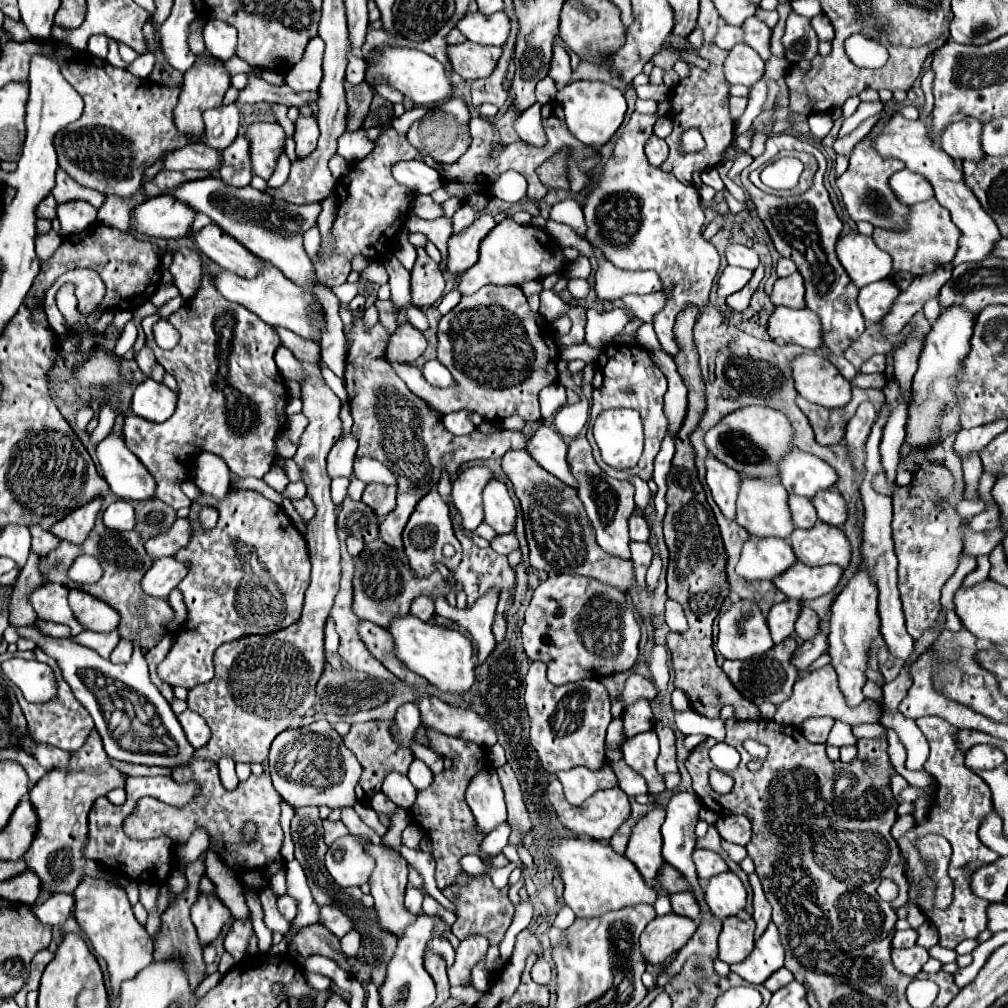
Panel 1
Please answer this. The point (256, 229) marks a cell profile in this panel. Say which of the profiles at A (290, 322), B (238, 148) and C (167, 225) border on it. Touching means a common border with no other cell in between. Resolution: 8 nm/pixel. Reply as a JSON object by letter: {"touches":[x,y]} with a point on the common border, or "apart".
{"A":{"touches":[287,276]},"B":{"touches":[230,184]},"C":{"touches":[181,202]}}

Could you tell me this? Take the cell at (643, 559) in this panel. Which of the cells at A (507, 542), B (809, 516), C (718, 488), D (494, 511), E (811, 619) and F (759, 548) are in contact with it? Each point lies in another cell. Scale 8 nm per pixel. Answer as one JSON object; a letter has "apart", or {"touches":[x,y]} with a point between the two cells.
{"A":"apart","B":"apart","C":"apart","D":"apart","E":"apart","F":"apart"}

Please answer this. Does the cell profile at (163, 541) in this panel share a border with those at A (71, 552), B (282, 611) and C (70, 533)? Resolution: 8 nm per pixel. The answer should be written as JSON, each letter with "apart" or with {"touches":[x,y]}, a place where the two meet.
{"A":{"touches":[155,536]},"B":{"touches":[191,537]},"C":"apart"}

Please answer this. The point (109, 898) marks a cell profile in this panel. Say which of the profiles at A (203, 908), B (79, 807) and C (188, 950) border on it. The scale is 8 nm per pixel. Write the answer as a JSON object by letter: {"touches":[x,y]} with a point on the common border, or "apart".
{"A":"apart","B":{"touches":[97,878]},"C":{"touches":[153,949]}}

